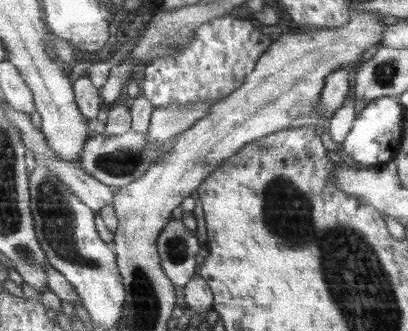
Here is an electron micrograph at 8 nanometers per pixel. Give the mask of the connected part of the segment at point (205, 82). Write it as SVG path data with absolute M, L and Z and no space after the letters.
M228 14L202 23L196 37L179 56L156 58L144 72L141 96L147 97L155 106L173 103L186 105L199 101L215 102L226 97L246 81L262 52L271 44L267 35L253 28L247 20L232 18Z

